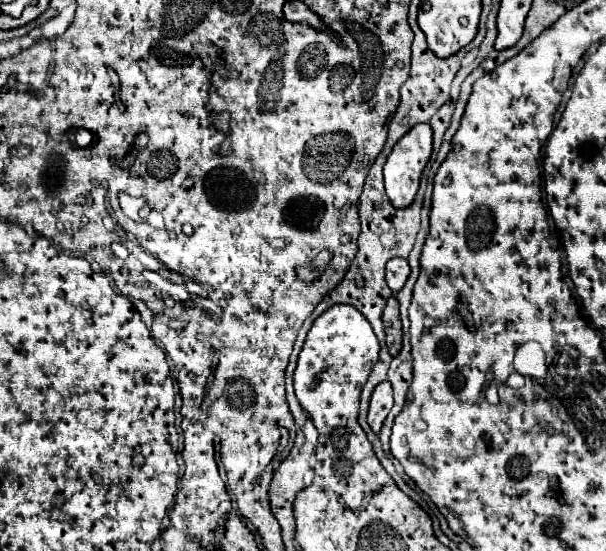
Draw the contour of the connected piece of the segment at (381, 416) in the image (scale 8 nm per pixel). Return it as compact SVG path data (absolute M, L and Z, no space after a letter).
M381 382L375 390L373 390L373 396L371 396L371 404L369 404L369 416L367 416L367 422L371 426L371 430L375 434L379 434L381 430L381 424L383 420L387 418L389 410L393 406L393 390L389 386L389 382Z

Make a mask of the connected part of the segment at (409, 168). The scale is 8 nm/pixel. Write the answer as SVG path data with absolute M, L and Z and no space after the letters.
M417 124L393 146L393 152L389 154L383 172L385 172L385 192L387 192L387 196L395 208L405 208L413 202L417 188L419 188L421 172L431 158L431 142L433 142L431 126L429 124Z

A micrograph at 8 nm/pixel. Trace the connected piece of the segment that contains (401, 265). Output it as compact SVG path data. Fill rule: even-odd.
M391 258L387 262L387 274L385 274L385 280L387 280L389 288L393 292L399 292L403 288L403 284L405 284L409 272L411 270L409 270L409 264L407 264L405 258Z

